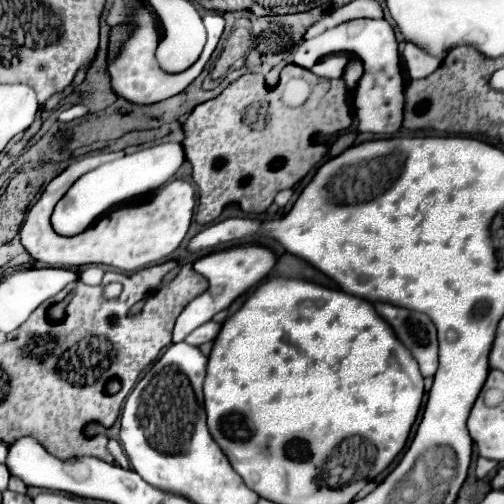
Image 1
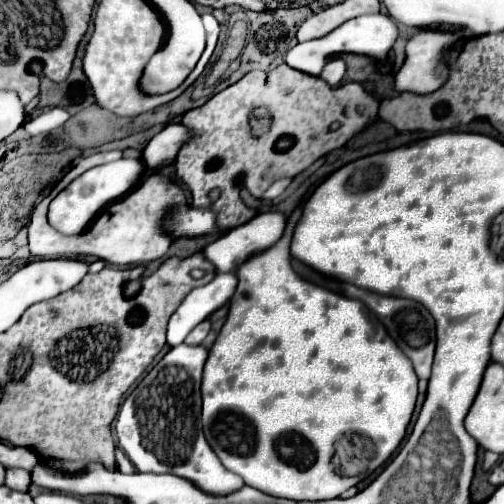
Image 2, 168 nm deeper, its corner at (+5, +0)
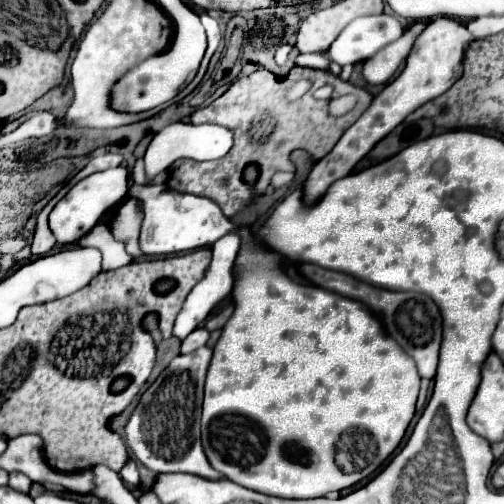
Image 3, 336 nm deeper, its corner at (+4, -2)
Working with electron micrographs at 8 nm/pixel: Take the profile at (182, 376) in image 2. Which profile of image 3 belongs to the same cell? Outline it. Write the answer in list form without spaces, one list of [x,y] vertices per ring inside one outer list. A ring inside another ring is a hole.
[[[200,347],[194,353],[178,355],[142,395],[126,425],[126,443],[144,467],[158,473],[192,473],[206,479],[224,479],[210,467],[200,443],[202,391],[210,359],[210,347]]]

